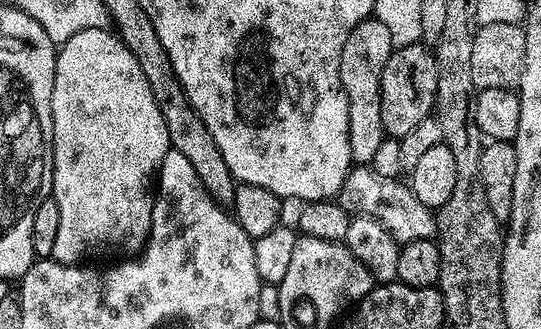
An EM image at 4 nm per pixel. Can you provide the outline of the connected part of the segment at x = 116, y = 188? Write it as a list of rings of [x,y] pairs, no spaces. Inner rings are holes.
[[[96,27],[95,29],[83,29],[75,33],[67,42],[60,44],[57,52],[57,72],[55,73],[55,89],[53,90],[54,100],[60,101],[56,104],[53,112],[53,193],[51,198],[59,205],[59,234],[55,237],[52,258],[61,263],[80,264],[88,255],[101,255],[104,251],[129,251],[125,253],[137,253],[144,248],[149,241],[149,235],[153,232],[153,205],[155,202],[155,180],[162,170],[165,162],[165,154],[171,149],[167,121],[161,110],[156,106],[155,93],[149,83],[145,82],[145,74],[139,65],[139,61],[127,49],[125,44],[117,38],[112,30]],[[141,95],[143,102],[150,107],[136,107],[135,104],[125,104],[125,98],[133,99]],[[69,99],[109,99],[109,104],[97,103],[94,107],[84,107],[81,103],[72,103]]]

